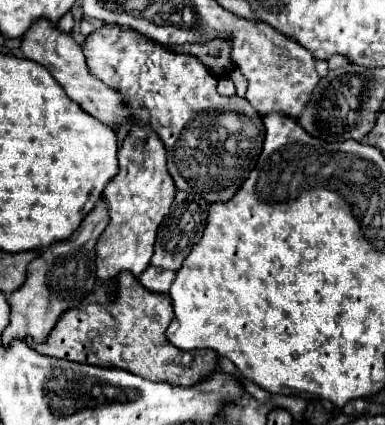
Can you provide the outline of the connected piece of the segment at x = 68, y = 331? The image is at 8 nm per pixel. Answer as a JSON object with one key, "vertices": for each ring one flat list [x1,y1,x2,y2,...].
{"vertices":[[124,271,118,275,118,293,112,301,100,287,92,293,92,303,84,305,82,311,66,311,44,343,38,345,32,339,26,339,26,343,42,355,98,367,116,367,150,381,192,387,218,369,218,353,208,349,200,349,200,353,180,351,168,343,166,329,172,315,174,311,168,295,148,291,132,273]]}

